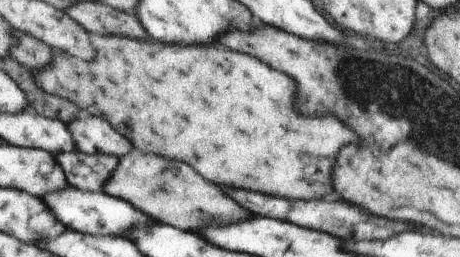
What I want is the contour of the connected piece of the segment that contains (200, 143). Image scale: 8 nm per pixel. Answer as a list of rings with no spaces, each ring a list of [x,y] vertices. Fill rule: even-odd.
[[[92,33],[92,39],[96,39],[96,51],[100,51],[100,55],[96,55],[96,59],[92,59],[92,63],[90,63],[90,79],[88,79],[88,63],[84,59],[80,59],[80,57],[74,59],[69,53],[64,53],[64,50],[54,50],[52,63],[46,65],[42,71],[34,72],[39,86],[49,94],[71,100],[81,111],[104,117],[120,135],[128,137],[136,149],[148,151],[148,153],[152,151],[152,153],[164,155],[166,159],[178,159],[178,161],[192,163],[192,167],[196,167],[196,171],[200,171],[200,175],[204,175],[204,179],[208,179],[212,183],[220,183],[220,185],[228,185],[228,187],[244,187],[244,189],[252,189],[252,191],[260,191],[266,195],[289,200],[324,199],[332,191],[330,173],[332,173],[334,157],[338,155],[340,147],[348,145],[348,143],[358,143],[358,135],[352,129],[348,129],[344,123],[340,123],[334,115],[302,117],[292,107],[294,91],[296,91],[294,79],[286,77],[280,71],[274,71],[272,67],[264,65],[256,57],[234,53],[234,51],[218,47],[218,45],[178,45],[178,43],[158,43],[158,41],[150,41],[150,39],[140,41],[140,39],[128,39],[128,37],[116,37],[116,35],[98,35],[98,33]]]

